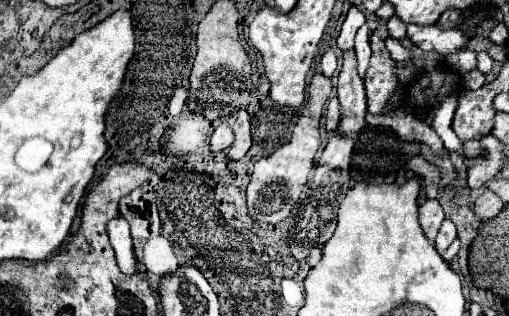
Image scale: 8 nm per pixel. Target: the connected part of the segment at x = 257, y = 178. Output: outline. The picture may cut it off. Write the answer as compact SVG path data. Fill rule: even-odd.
M314 75L308 87L308 101L292 131L292 139L286 145L282 145L280 149L276 149L274 153L254 163L254 171L250 175L250 183L246 189L246 203L248 203L248 211L252 217L260 221L268 221L268 223L280 223L290 215L290 211L298 203L300 193L304 191L308 183L308 175L314 167L316 151L322 143L320 141L320 119L322 119L322 109L326 101L330 99L330 93L332 93L332 81L324 75Z

